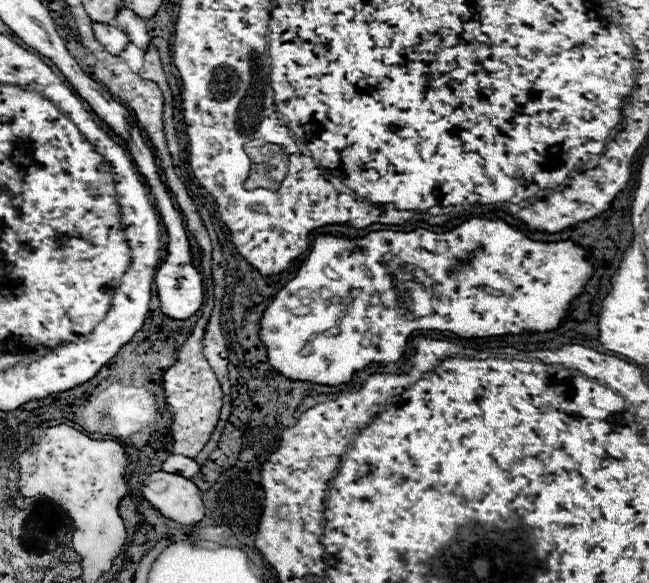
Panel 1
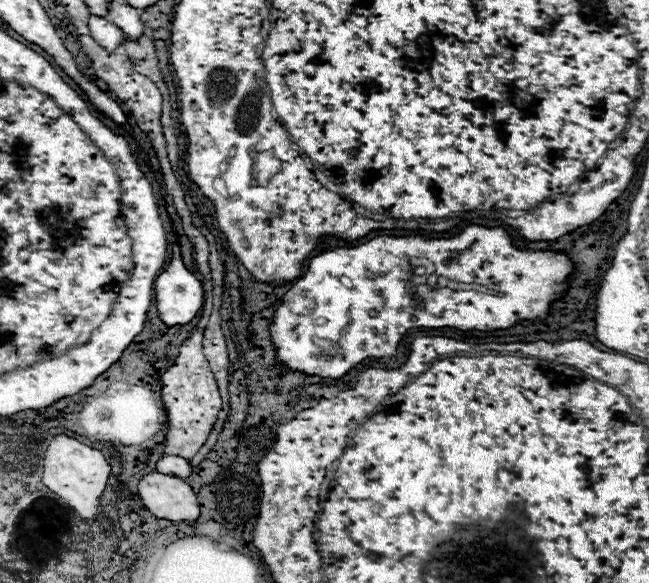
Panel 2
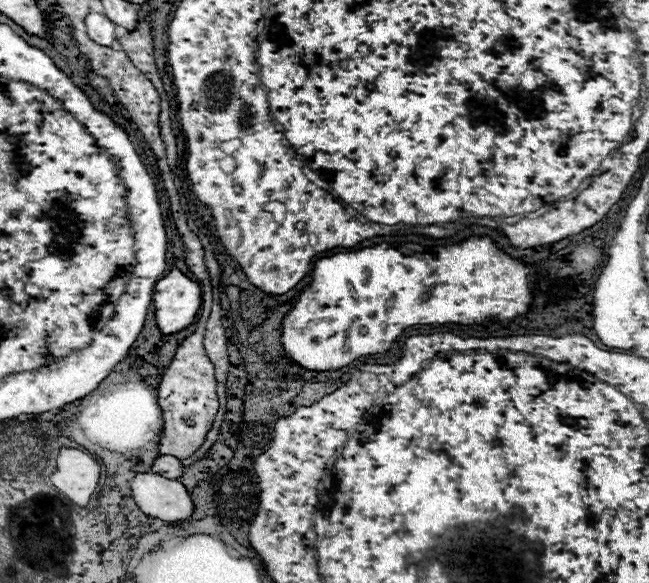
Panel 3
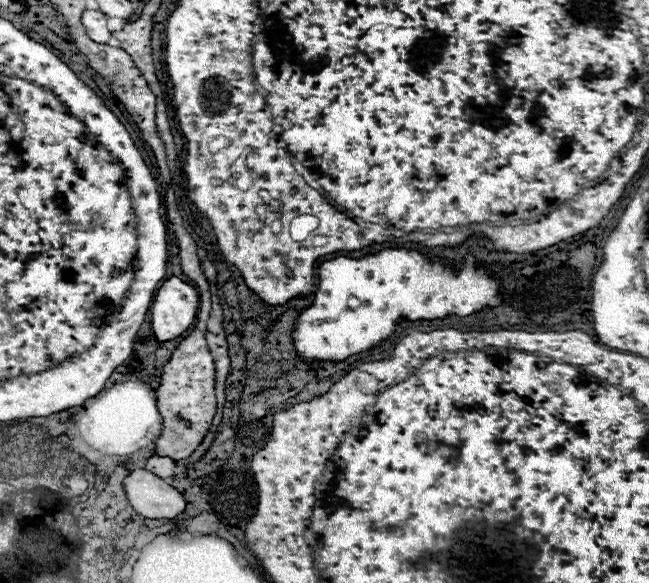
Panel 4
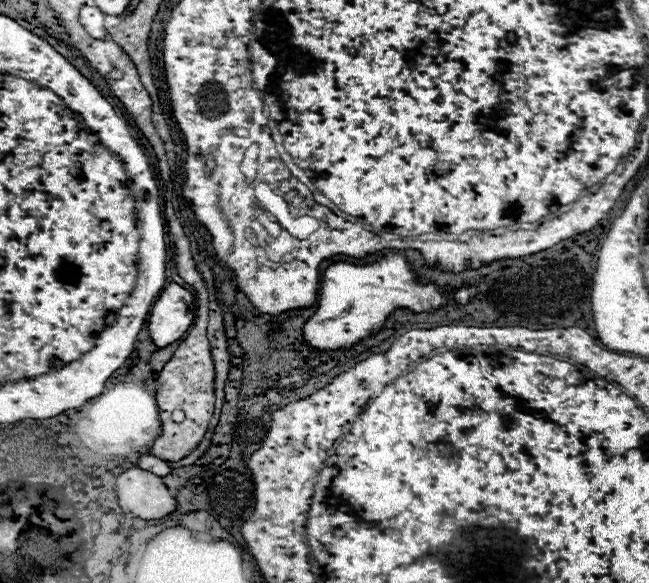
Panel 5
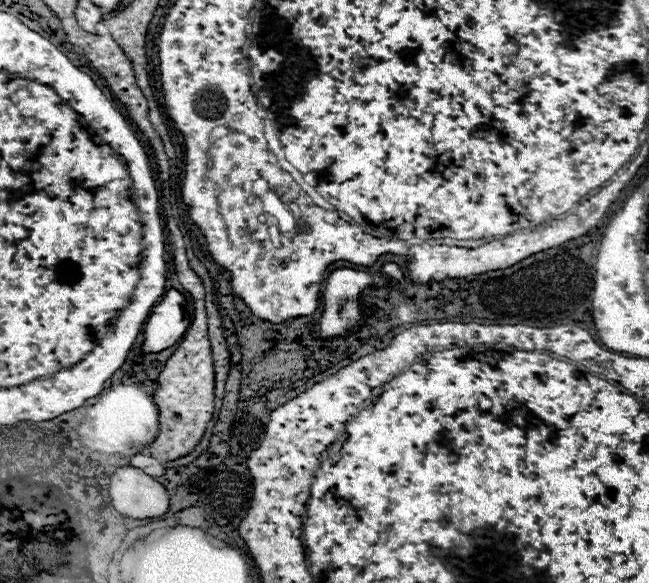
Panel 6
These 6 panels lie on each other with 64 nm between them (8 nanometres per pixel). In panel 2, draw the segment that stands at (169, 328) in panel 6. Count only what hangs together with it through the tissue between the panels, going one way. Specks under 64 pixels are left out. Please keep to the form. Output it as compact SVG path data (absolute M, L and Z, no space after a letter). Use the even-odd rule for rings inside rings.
M174 244L174 258L170 266L154 282L154 294L160 320L166 326L188 324L202 308L202 284L182 264L178 244Z

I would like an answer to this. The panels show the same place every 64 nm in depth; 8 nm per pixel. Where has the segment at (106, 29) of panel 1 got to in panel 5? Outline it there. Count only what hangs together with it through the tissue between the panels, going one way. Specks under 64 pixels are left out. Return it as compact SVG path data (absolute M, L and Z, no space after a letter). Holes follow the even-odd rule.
M84 4L80 8L78 20L84 26L84 30L88 30L88 34L92 34L94 38L106 38L106 30L104 30L104 12L96 6L88 6Z

